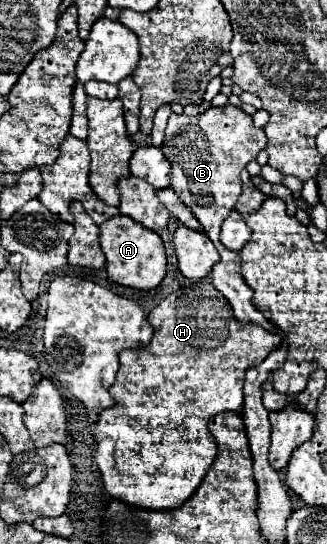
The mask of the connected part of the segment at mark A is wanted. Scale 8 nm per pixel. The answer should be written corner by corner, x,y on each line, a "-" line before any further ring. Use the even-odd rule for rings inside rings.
125,215
107,219
101,225
99,243
107,257
107,275
111,281
133,289
145,289
145,291
155,289
163,281
165,265
167,265
163,241
155,231
149,231
135,219
129,219

